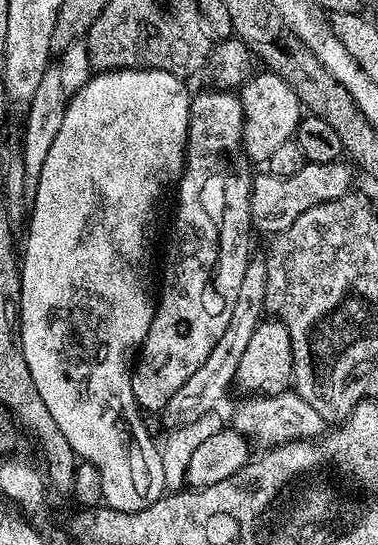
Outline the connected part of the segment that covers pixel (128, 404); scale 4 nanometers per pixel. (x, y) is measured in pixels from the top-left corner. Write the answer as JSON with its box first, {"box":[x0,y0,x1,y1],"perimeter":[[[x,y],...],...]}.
{"box":[19,70,191,512],"perimeter":[[[107,70],[94,73],[86,86],[77,94],[70,97],[69,104],[65,108],[65,115],[63,116],[63,128],[59,128],[59,136],[55,136],[55,141],[51,143],[51,149],[47,152],[47,161],[43,164],[41,175],[35,187],[35,193],[37,195],[34,198],[32,195],[31,198],[31,213],[27,218],[27,231],[29,230],[29,235],[25,238],[25,254],[23,250],[19,258],[21,264],[21,343],[23,344],[24,355],[27,356],[27,368],[31,368],[31,376],[35,379],[35,388],[39,388],[39,396],[43,396],[43,404],[47,404],[47,412],[51,412],[55,424],[59,424],[59,432],[63,432],[63,436],[67,436],[67,440],[71,444],[73,451],[76,452],[78,459],[90,462],[99,470],[104,505],[119,512],[139,512],[143,508],[155,504],[155,500],[163,497],[167,490],[164,482],[161,451],[157,446],[153,447],[153,438],[149,435],[149,430],[145,427],[144,420],[141,419],[143,417],[143,411],[135,400],[135,392],[133,391],[133,367],[141,345],[145,343],[145,337],[151,328],[151,320],[153,319],[155,309],[155,298],[154,295],[149,295],[149,282],[145,279],[145,269],[149,266],[149,225],[153,222],[153,213],[157,210],[157,201],[164,196],[165,189],[169,185],[170,189],[180,179],[181,173],[185,170],[185,146],[189,142],[189,104],[191,101],[191,90],[188,90],[185,85],[186,83],[182,79],[176,78],[171,72],[163,72],[162,70]]]}

